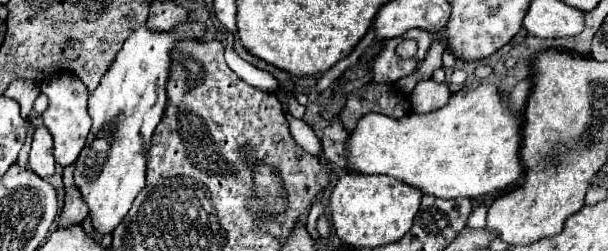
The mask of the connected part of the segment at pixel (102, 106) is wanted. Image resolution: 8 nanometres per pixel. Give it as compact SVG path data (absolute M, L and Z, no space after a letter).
M192 22L180 24L170 34L150 32L146 26L138 28L124 42L98 88L90 94L88 112L92 116L92 128L74 164L74 184L86 200L94 230L100 234L110 234L122 222L136 194L144 188L150 140L166 110L166 78L174 34L196 40L206 34L206 28Z

